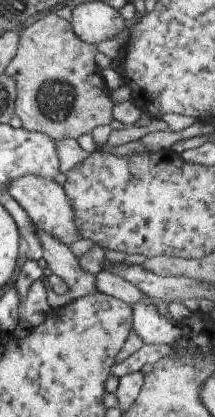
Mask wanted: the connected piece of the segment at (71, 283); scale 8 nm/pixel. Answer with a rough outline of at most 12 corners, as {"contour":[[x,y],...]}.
{"contour":[[35,229],[52,275],[70,300],[98,292],[70,249]]}

